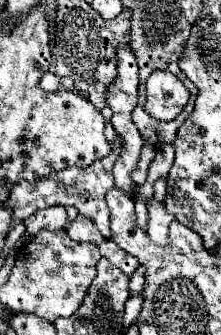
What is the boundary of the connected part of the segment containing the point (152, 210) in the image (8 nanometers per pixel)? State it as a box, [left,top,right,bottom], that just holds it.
[147,200,175,246]

